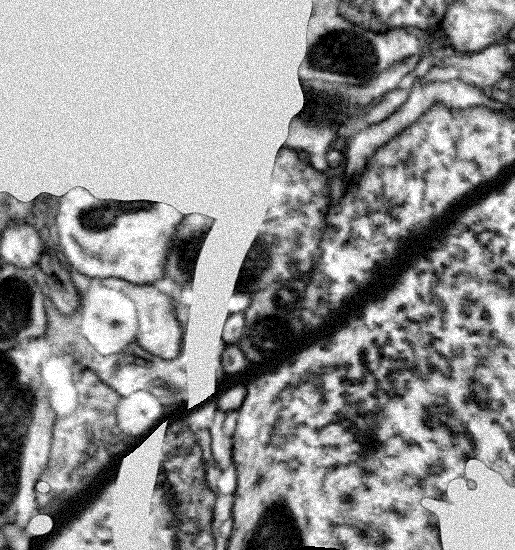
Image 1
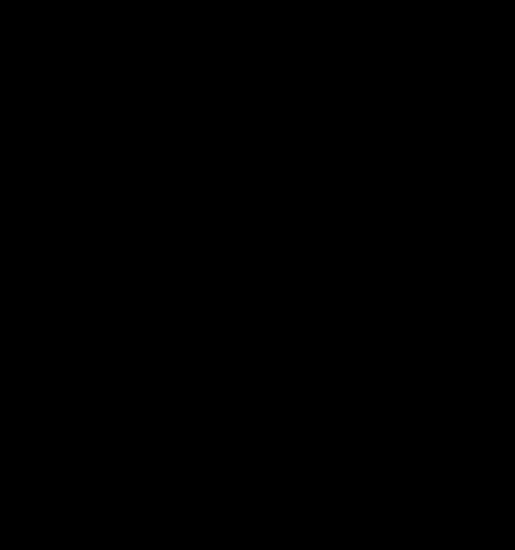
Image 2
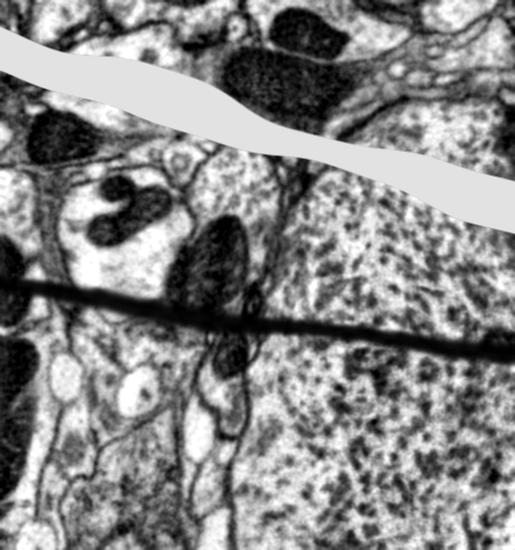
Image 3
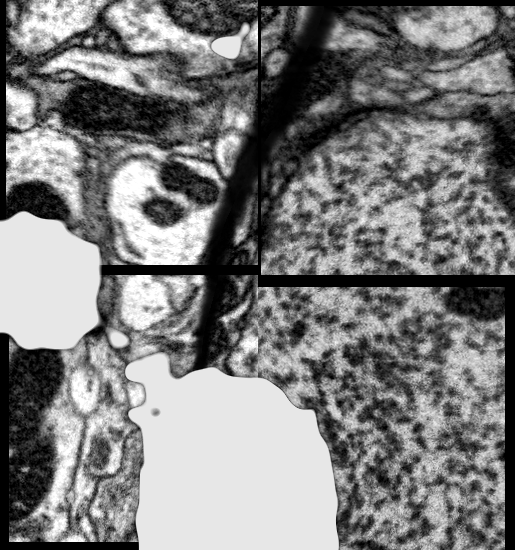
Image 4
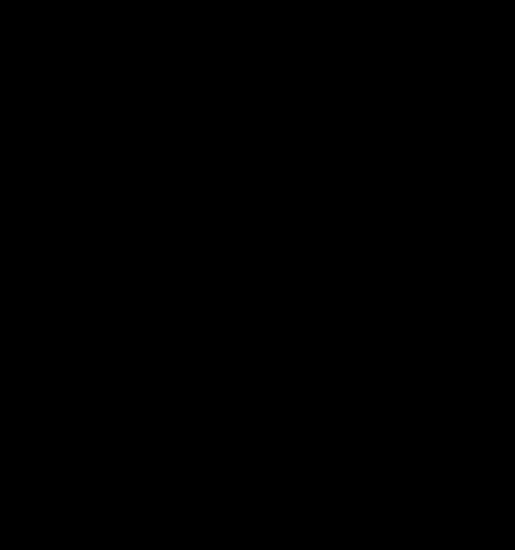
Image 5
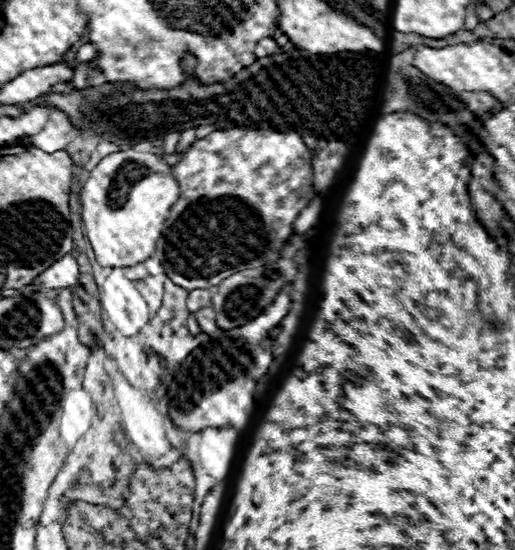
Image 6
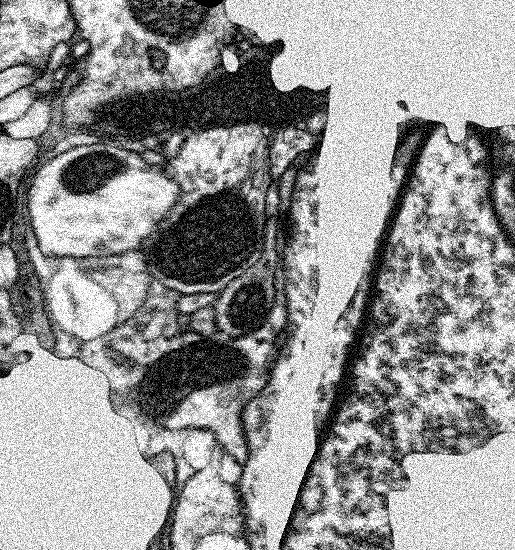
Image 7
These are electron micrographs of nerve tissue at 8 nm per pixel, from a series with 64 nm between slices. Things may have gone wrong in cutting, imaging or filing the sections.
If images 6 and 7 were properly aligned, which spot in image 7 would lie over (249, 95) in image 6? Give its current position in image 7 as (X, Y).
(217, 96)

